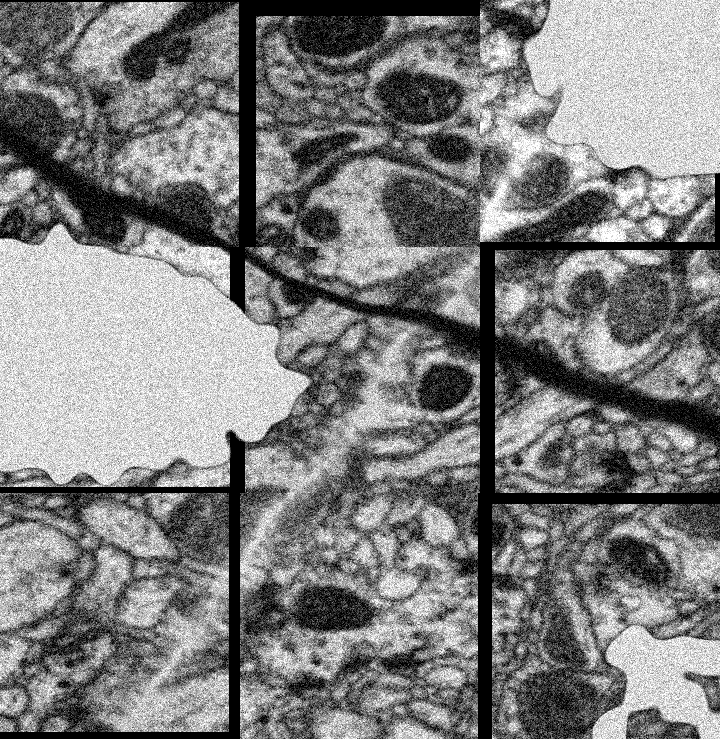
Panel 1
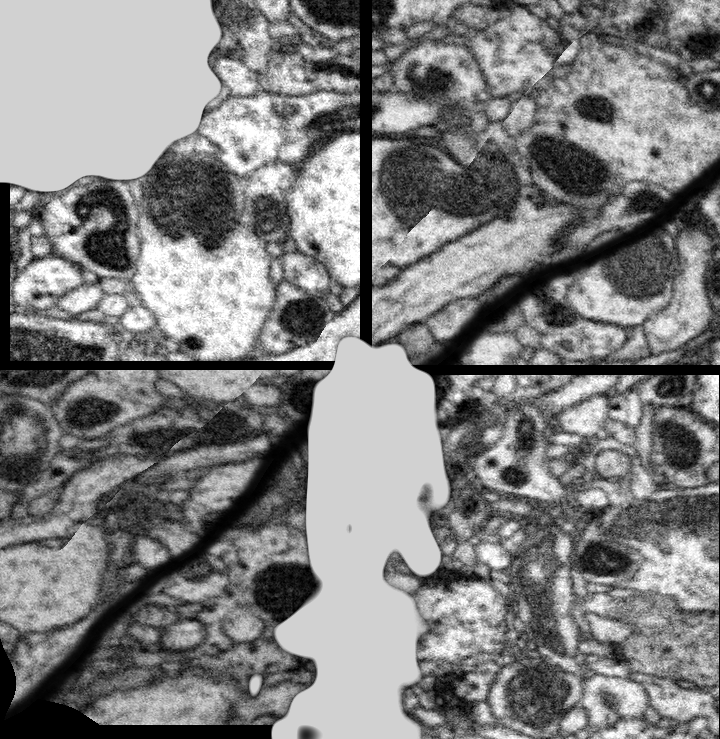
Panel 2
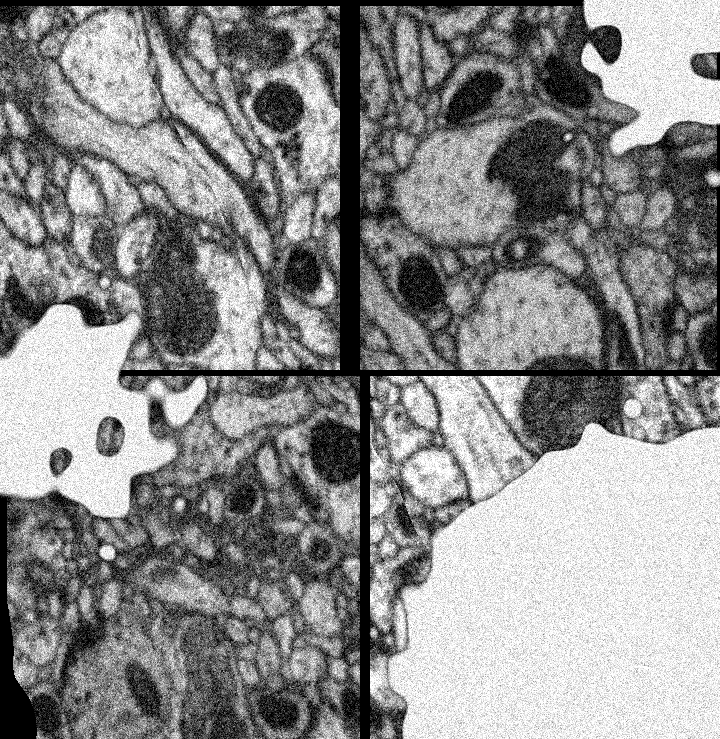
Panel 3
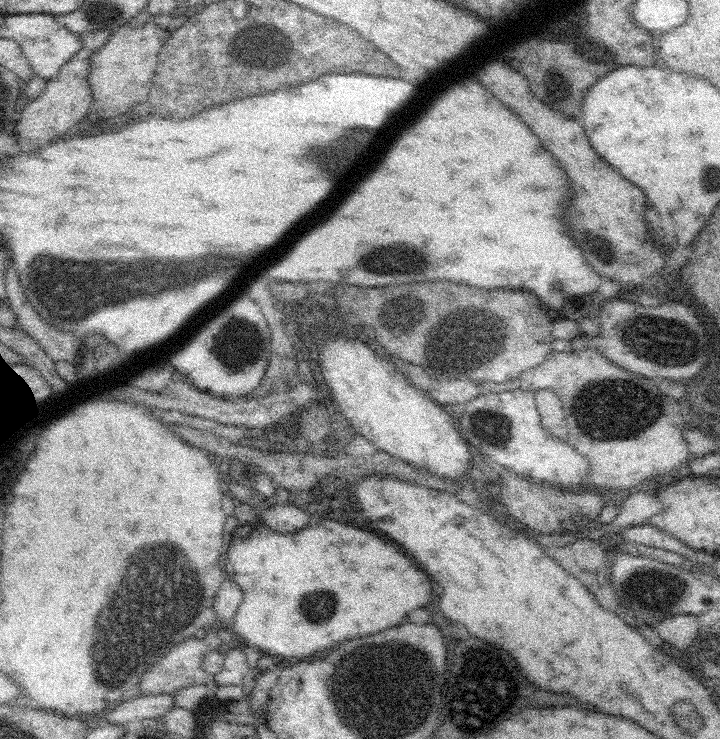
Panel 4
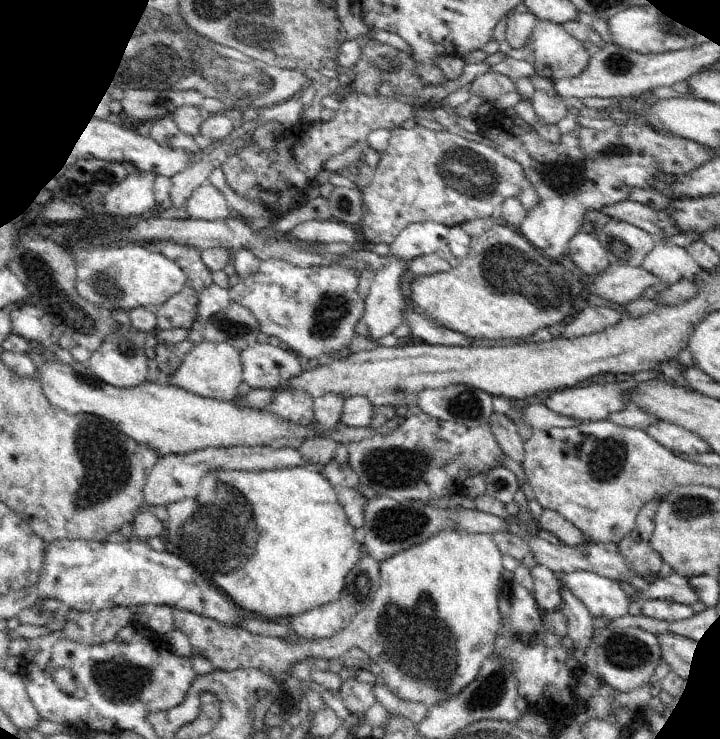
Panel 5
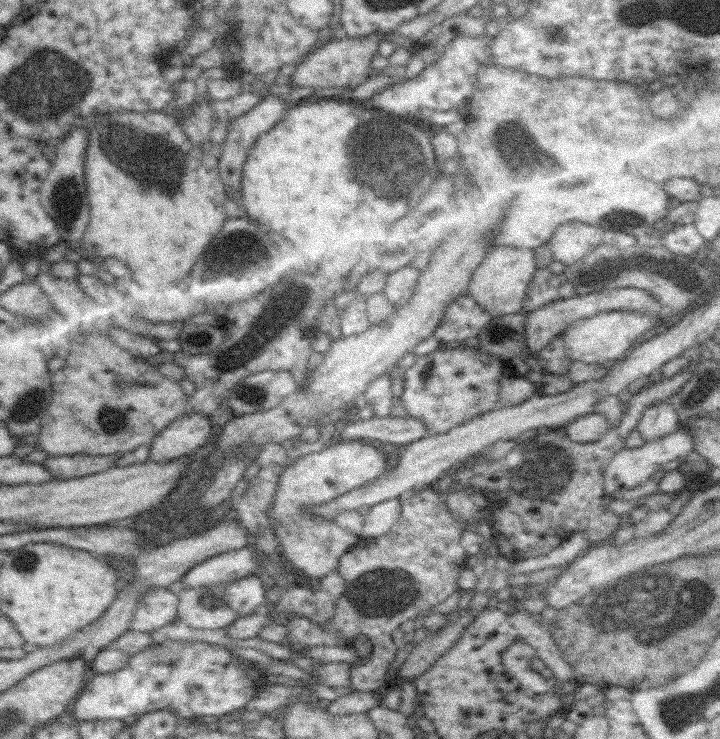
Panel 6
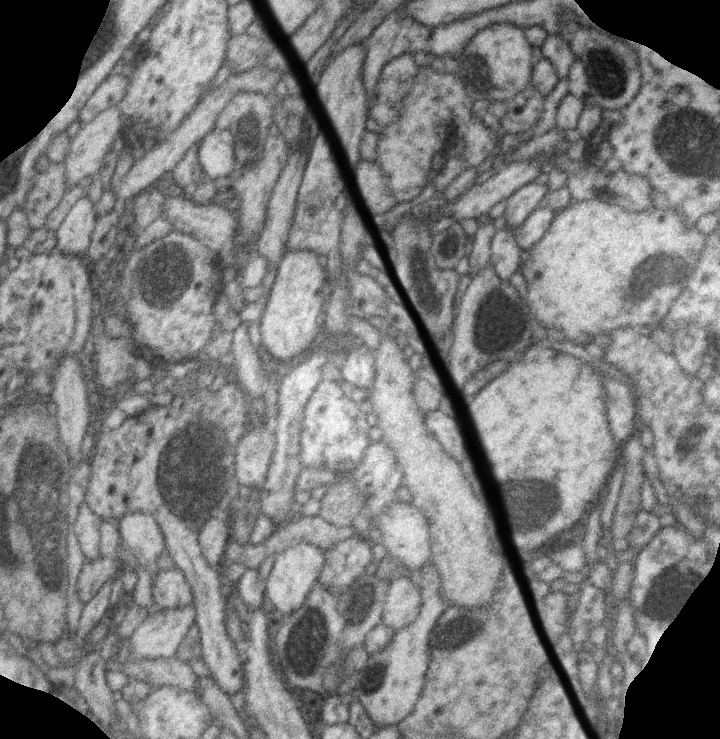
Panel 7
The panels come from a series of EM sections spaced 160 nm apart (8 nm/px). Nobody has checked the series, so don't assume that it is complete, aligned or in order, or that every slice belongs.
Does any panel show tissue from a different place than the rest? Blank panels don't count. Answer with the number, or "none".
4

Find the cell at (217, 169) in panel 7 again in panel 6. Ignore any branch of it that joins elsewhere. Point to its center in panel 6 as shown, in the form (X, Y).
(246, 595)

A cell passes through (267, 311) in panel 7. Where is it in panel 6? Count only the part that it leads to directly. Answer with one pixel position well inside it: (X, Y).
(314, 545)

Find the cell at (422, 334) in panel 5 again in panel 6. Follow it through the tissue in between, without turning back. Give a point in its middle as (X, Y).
(391, 431)

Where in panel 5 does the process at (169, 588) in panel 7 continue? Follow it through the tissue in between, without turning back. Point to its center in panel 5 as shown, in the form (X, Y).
(133, 196)

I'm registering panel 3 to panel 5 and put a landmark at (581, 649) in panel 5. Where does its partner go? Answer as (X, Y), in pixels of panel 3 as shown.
(460, 23)

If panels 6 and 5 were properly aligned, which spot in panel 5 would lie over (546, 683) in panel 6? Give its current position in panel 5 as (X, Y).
(372, 8)

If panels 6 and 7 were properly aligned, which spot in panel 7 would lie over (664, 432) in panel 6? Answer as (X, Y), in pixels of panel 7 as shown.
(176, 601)

